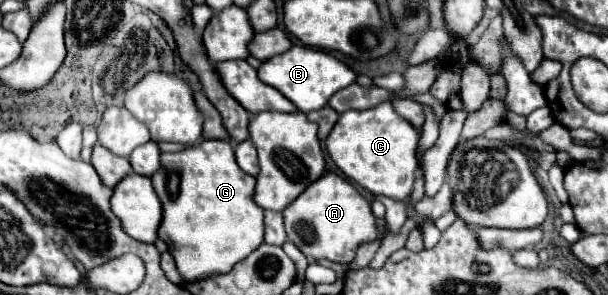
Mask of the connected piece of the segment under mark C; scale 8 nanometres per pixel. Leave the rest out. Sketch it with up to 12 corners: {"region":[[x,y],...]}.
{"region":[[391,101],[341,113],[325,141],[373,195],[401,199],[425,249],[441,231],[409,206],[419,131]]}

